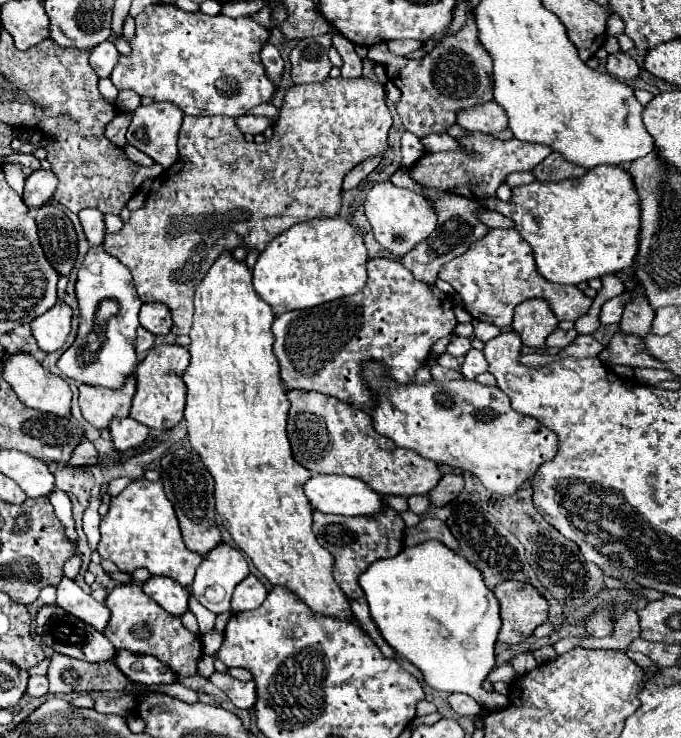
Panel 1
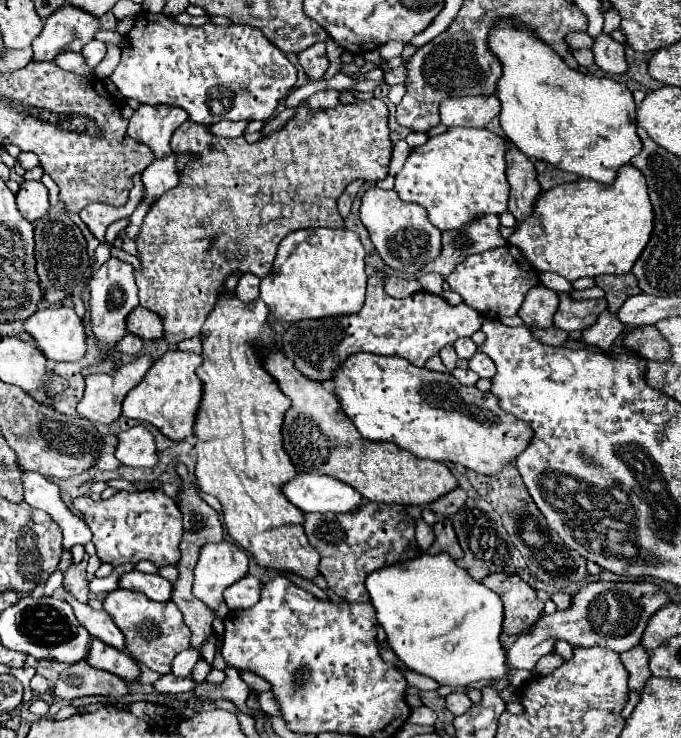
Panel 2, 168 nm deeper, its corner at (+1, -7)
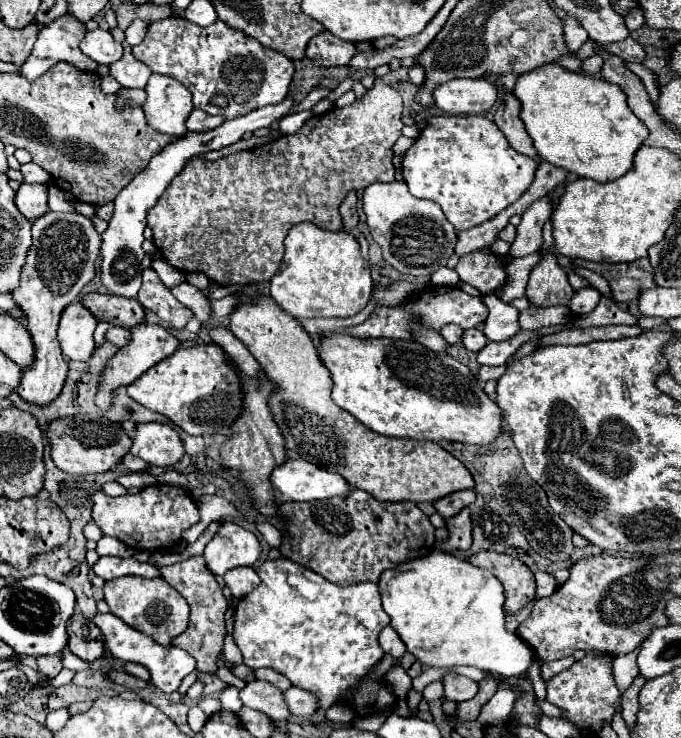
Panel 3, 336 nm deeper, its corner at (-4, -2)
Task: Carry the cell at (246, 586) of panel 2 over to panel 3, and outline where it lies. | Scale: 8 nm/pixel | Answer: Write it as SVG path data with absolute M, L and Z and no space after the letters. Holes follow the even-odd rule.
M250 566L232 568L222 578L224 578L226 586L232 590L232 596L236 596L236 598L244 598L246 594L250 594L260 584L256 570Z

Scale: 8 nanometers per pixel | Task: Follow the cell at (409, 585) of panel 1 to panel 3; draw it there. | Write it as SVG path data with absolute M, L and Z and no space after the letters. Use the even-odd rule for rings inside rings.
M432 552L424 558L414 558L400 568L386 570L378 582L382 608L390 616L390 626L400 634L408 652L414 654L422 664L436 668L454 668L454 666L476 666L490 674L514 676L528 670L536 654L520 638L504 628L504 588L490 570L476 568L466 560L460 560L446 552Z

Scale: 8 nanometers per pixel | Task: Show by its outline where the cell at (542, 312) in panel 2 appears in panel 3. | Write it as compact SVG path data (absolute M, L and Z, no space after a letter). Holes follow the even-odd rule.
M542 252L540 262L532 268L530 276L528 276L528 286L526 286L526 296L534 306L564 306L568 302L568 298L572 298L574 288L568 284L566 272L564 268L558 264L558 258L554 252Z

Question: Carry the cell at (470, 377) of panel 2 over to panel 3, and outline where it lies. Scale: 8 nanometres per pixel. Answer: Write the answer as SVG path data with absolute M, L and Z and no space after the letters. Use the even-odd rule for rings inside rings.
M482 366L482 368L480 368L478 378L480 378L482 382L488 382L488 380L498 380L504 372L506 372L506 366Z

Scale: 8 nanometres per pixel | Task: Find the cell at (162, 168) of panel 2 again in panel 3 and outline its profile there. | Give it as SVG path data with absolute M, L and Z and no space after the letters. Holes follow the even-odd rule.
M288 96L278 104L258 108L258 110L246 114L246 116L240 116L240 118L232 120L232 122L224 122L224 126L218 126L214 130L200 132L200 134L188 132L186 136L170 142L160 154L156 154L156 158L150 160L146 170L136 174L132 178L132 182L126 188L120 190L120 194L114 200L114 214L112 214L110 222L108 222L106 232L102 234L102 254L100 254L102 256L100 278L102 278L102 284L108 288L110 294L136 298L136 294L140 290L140 282L142 282L140 260L146 256L146 252L142 250L144 228L146 228L146 212L148 212L150 206L154 206L154 202L160 198L160 194L166 190L166 186L172 182L172 178L176 174L180 174L180 170L190 160L190 156L198 156L198 154L220 150L224 146L228 146L228 144L234 144L248 130L254 132L258 128L270 128L270 124L274 120L280 120L282 116L290 114L292 108L294 108L294 100L292 100L292 96Z

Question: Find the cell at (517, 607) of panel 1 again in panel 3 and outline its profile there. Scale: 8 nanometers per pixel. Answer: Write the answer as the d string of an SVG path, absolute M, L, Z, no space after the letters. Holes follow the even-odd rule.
M482 550L472 554L468 562L478 568L490 570L502 582L506 596L504 610L508 614L522 610L530 600L536 598L534 574L518 558L512 558L508 554L498 554L492 550Z

